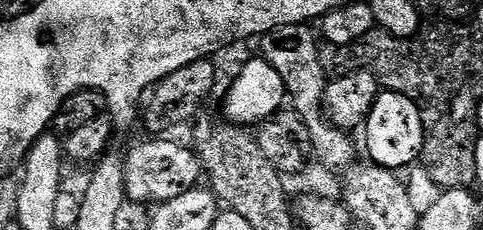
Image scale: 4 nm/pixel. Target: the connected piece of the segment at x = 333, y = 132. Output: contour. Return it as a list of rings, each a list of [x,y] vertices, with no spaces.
[[[299,23],[298,25],[282,25],[273,31],[267,31],[259,40],[263,54],[270,65],[278,69],[284,82],[284,90],[291,106],[306,121],[310,129],[312,147],[319,162],[333,169],[348,169],[357,162],[356,147],[352,144],[353,137],[347,130],[340,130],[326,118],[322,110],[325,102],[325,88],[328,86],[329,76],[324,74],[320,60],[321,40],[312,32],[311,26]]]

